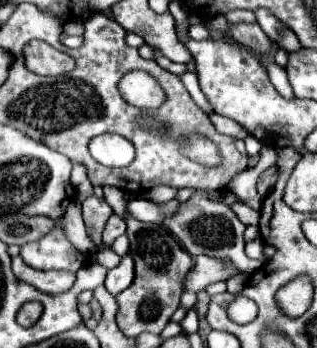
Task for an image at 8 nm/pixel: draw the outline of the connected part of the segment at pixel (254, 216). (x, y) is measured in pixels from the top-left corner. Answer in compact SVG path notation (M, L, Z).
M235 202L235 204L231 206L231 210L237 214L237 218L239 218L245 226L257 226L257 224L259 224L261 212L253 210L251 206L247 206L247 204L243 204L243 202Z

